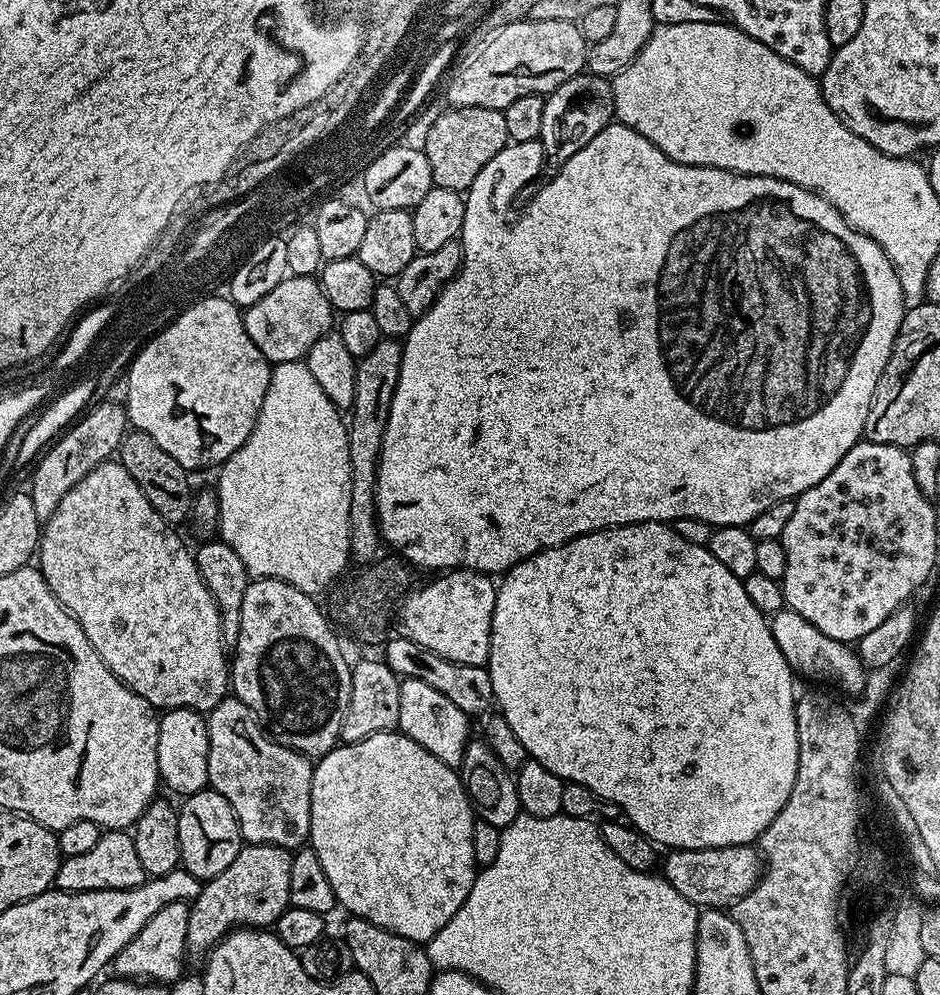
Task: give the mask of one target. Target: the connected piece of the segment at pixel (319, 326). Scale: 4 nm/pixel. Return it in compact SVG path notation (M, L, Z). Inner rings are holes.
M289 274L281 284L274 286L274 290L270 290L270 294L251 304L243 313L243 318L246 334L250 334L254 346L258 346L264 357L277 365L304 360L310 346L314 346L318 338L329 335L331 328L328 327L334 324L334 309L316 276Z

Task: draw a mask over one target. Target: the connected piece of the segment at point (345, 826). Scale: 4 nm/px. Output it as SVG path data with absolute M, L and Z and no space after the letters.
M399 730L379 732L362 742L353 744L341 743L332 748L325 756L315 761L312 770L312 785L310 786L310 830L308 840L310 846L318 854L318 862L322 862L322 871L326 878L330 878L330 886L334 886L336 903L355 919L368 920L374 926L390 930L402 938L410 938L417 942L426 942L458 914L458 906L466 902L466 894L470 894L470 886L474 886L474 878L478 865L474 858L474 826L477 815L473 809L472 801L468 799L468 792L460 780L457 769L446 766L446 762L438 762L430 750L422 750L418 742L405 736Z

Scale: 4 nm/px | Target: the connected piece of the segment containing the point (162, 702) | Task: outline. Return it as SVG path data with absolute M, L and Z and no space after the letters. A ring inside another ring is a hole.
M110 459L105 464L100 464L94 470L90 470L90 474L86 474L86 478L82 478L82 482L73 486L66 494L66 498L58 502L58 510L54 510L54 514L50 514L50 518L43 521L38 549L38 567L52 593L60 599L61 606L66 608L68 613L79 622L86 638L90 638L90 646L94 646L102 662L106 662L106 666L123 684L133 688L157 710L193 708L196 712L207 714L214 706L218 706L218 702L222 702L224 697L229 695L230 660L224 647L218 606L206 582L202 582L202 574L196 565L193 549L191 547L188 549L184 545L183 538L176 532L179 531L173 525L167 524L162 514L154 510L154 506L150 506L150 498L146 498L146 494L142 494L142 486L138 486L138 482L130 478L130 470L126 470L123 464L115 459Z

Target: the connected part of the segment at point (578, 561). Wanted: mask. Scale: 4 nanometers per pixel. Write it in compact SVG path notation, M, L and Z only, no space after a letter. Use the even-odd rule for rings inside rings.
M664 522L621 524L618 528L603 528L600 532L579 536L566 541L565 544L542 550L528 560L518 562L510 571L503 573L501 580L504 581L499 581L496 589L490 654L486 667L490 674L490 682L494 686L495 707L504 713L506 722L510 722L510 730L514 730L514 734L518 734L518 742L522 742L529 757L542 766L546 766L546 770L550 770L550 774L554 774L559 780L586 786L590 790L594 790L594 794L598 794L603 800L609 800L610 803L615 804L622 813L623 819L657 846L665 844L665 849L671 850L755 845L756 839L759 841L763 837L766 826L770 826L770 822L774 822L774 818L778 818L778 810L782 810L782 806L786 806L786 802L790 798L790 790L794 790L794 778L798 774L798 726L796 725L798 691L796 692L795 686L792 685L793 670L787 664L786 658L782 656L782 651L778 648L774 635L771 634L769 617L760 612L758 606L754 606L754 602L750 602L750 597L744 589L744 581L734 574L730 574L730 570L726 570L726 566L722 566L722 562L718 562L718 558L714 558L714 554L710 554L707 546L686 542L686 538L682 538L682 534L678 534L675 527Z

